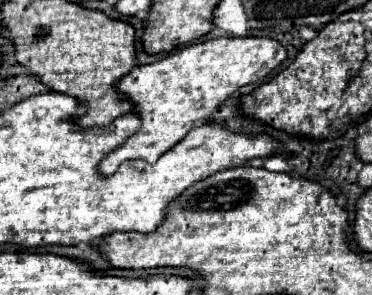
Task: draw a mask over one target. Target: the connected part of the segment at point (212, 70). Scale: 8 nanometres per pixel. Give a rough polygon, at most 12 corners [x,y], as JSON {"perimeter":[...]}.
{"perimeter":[[222,36],[136,66],[116,88],[142,128],[100,162],[156,162],[266,78],[278,40]]}

